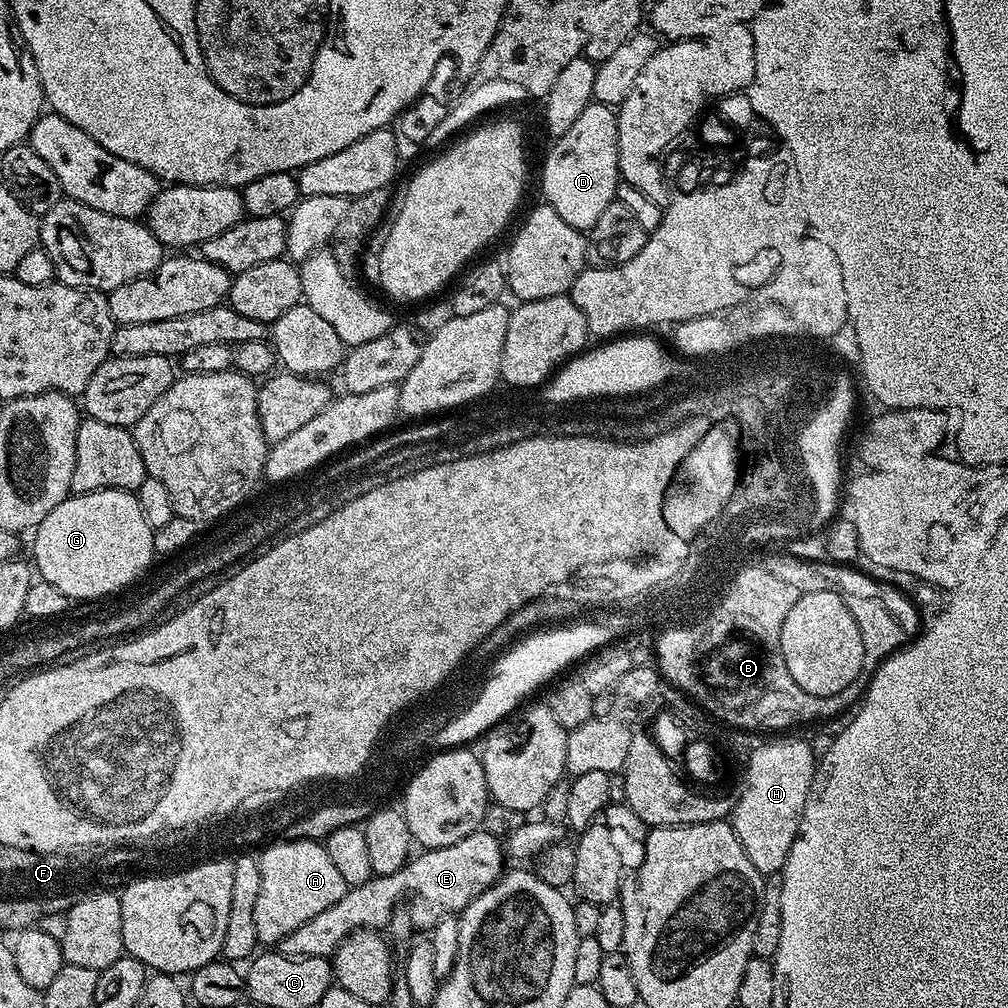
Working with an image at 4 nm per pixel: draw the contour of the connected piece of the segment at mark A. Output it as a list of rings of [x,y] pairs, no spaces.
[[[314,840],[270,843],[259,853],[258,859],[262,887],[258,889],[258,903],[254,906],[254,927],[264,946],[279,945],[290,930],[298,930],[302,922],[310,922],[310,918],[322,914],[322,910],[330,910],[350,887],[342,874],[338,874],[334,862],[330,862],[323,843]]]

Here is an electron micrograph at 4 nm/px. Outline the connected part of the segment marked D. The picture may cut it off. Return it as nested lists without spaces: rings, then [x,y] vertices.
[[[588,104],[574,126],[555,141],[544,160],[540,184],[544,187],[543,199],[570,226],[580,229],[580,220],[598,222],[606,206],[616,199],[616,186],[622,177],[618,166],[617,113],[609,105]]]

